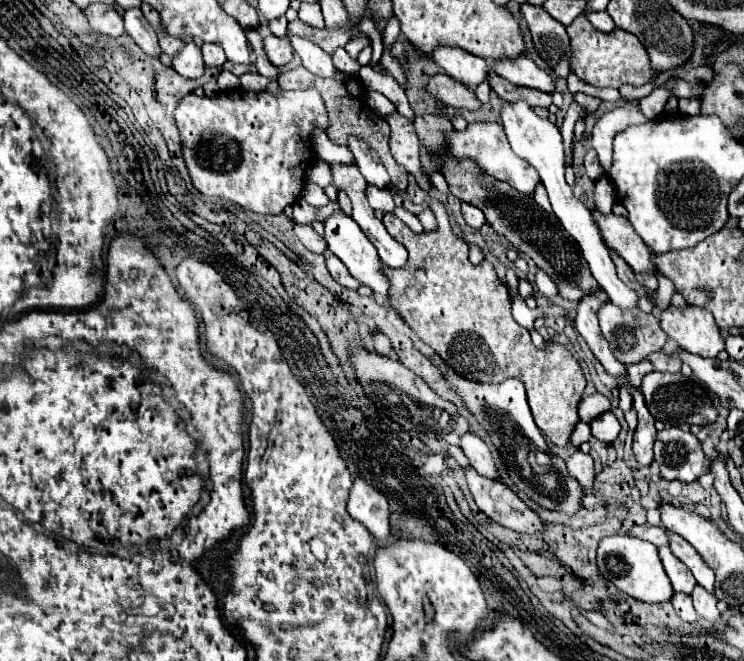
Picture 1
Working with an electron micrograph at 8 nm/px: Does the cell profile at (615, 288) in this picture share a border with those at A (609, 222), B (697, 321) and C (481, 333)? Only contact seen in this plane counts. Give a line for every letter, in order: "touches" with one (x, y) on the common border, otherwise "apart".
A: touches (598, 227)
B: apart
C: apart

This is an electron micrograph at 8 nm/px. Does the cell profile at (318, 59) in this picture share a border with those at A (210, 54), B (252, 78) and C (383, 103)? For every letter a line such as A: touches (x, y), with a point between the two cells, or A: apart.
A: apart
B: apart
C: apart

